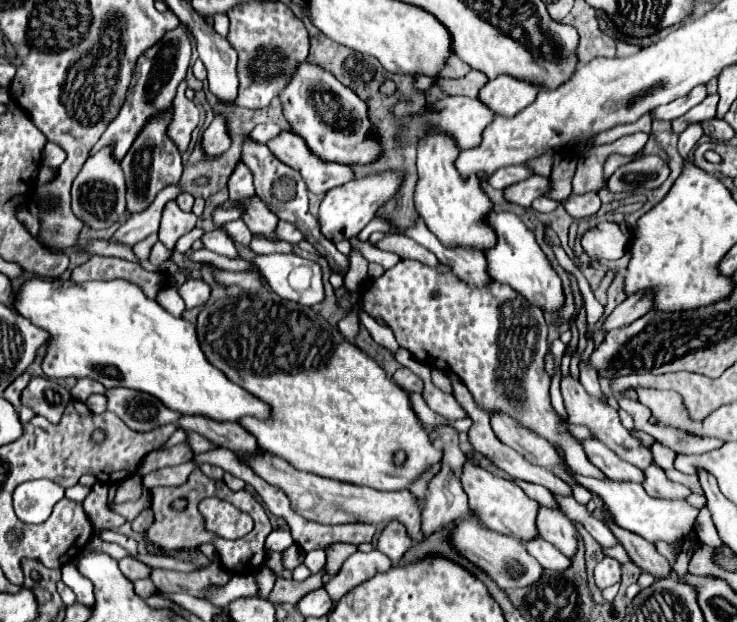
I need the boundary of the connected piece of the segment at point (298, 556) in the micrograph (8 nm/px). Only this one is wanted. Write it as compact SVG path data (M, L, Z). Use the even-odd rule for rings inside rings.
M296 546L284 550L282 556L284 556L284 564L286 564L286 568L290 568L290 570L294 570L296 566L300 566L302 560L304 560L304 554L302 554L300 548L296 548Z

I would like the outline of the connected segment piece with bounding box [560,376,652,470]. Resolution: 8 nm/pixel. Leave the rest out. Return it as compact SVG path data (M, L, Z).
M562 376L562 380L560 380L560 390L562 390L562 396L564 396L564 406L566 406L566 412L568 412L568 420L570 420L572 424L584 424L584 426L588 426L588 428L594 432L594 436L596 436L598 440L602 440L602 442L604 442L610 450L614 450L622 460L634 464L636 468L644 470L644 468L648 468L648 466L652 464L652 452L650 452L650 448L644 446L638 438L634 438L634 436L620 424L618 412L616 412L612 406L608 406L608 404L604 404L602 400L590 396L590 394L584 390L584 386L580 384L578 378Z

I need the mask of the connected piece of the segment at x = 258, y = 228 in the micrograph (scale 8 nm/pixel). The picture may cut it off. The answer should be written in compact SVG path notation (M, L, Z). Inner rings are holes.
M250 196L240 202L246 206L244 222L248 224L252 234L260 234L270 242L276 242L278 240L276 238L276 226L278 226L276 214L272 214L270 208L258 196Z

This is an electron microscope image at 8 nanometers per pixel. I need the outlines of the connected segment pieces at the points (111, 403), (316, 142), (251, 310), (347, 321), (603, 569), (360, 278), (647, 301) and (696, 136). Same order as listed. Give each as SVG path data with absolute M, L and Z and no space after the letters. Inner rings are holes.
M110 388L104 392L106 396L106 410L114 412L124 424L132 430L148 432L160 428L168 422L176 422L180 412L166 408L160 400L150 394L130 390L130 388Z
M298 64L290 78L290 84L280 92L280 104L284 118L290 124L292 134L300 136L312 154L324 162L336 162L344 166L364 166L380 158L380 146L370 138L368 106L352 88L340 84L340 80L318 64Z
M268 290L228 296L202 308L196 332L208 362L222 370L228 380L270 406L270 420L244 418L240 426L256 436L262 450L288 460L298 470L376 490L404 490L430 464L440 460L440 450L434 448L426 428L414 414L408 394L368 354L346 342L338 328L330 326L312 308L284 300ZM398 450L404 450L408 456L404 466L396 466L392 460Z
M350 310L350 312L338 322L338 328L340 328L340 332L344 334L346 340L354 340L356 334L360 332L360 318L358 318L358 312L356 312L356 310Z
M604 558L602 562L598 562L594 568L594 582L600 590L620 582L620 562L616 562L614 558Z
M352 250L349 255L350 268L344 277L344 286L356 291L368 280L369 262L357 251Z
M636 292L636 296L628 296L604 322L604 330L614 330L620 326L628 326L630 322L644 316L652 310L652 296L644 296L644 292Z
M690 124L682 134L680 134L680 140L678 140L678 152L682 158L688 156L688 152L696 146L696 142L704 136L704 130L702 130L702 124Z

